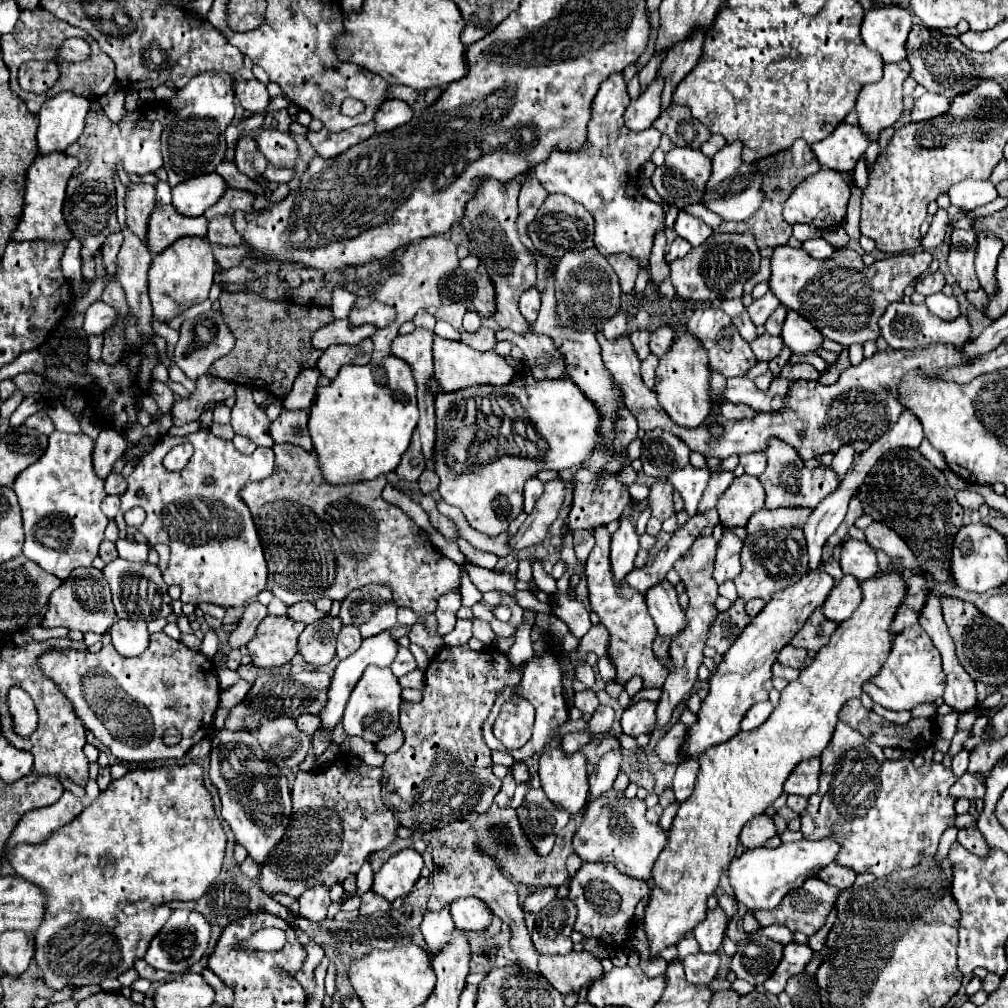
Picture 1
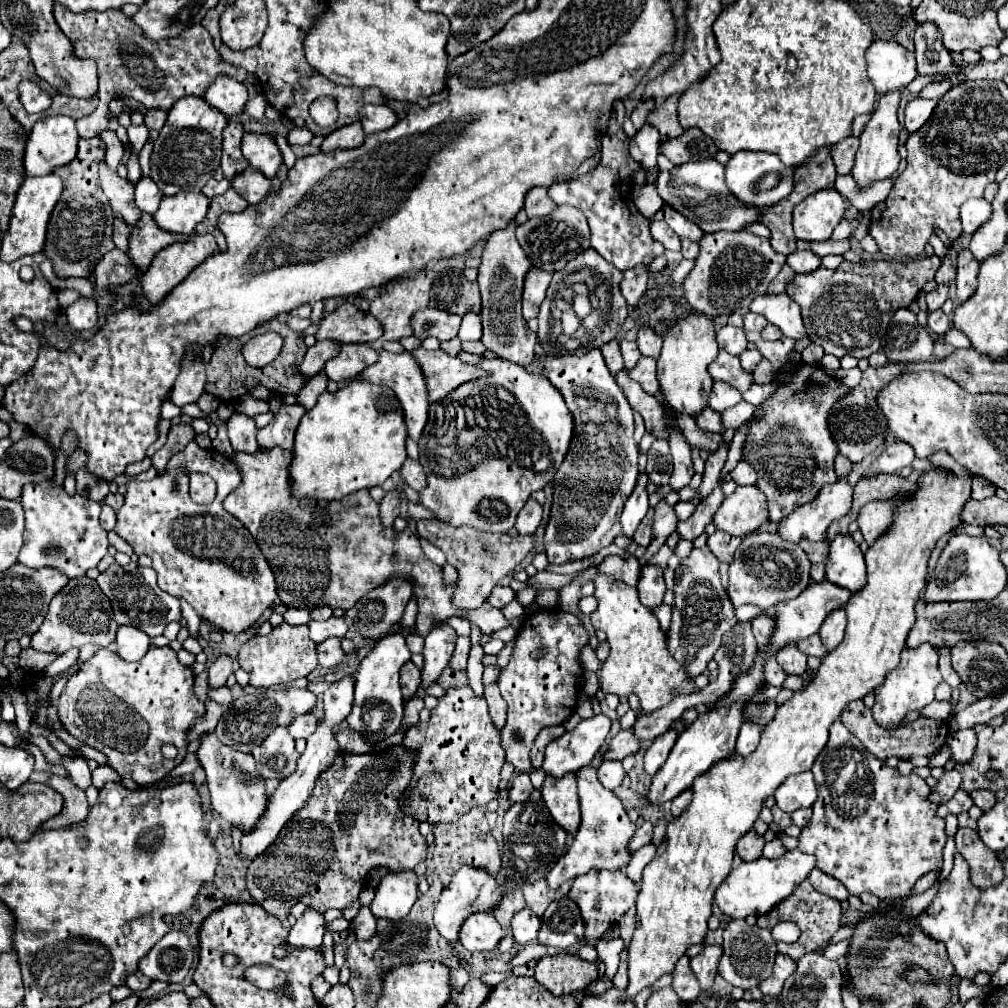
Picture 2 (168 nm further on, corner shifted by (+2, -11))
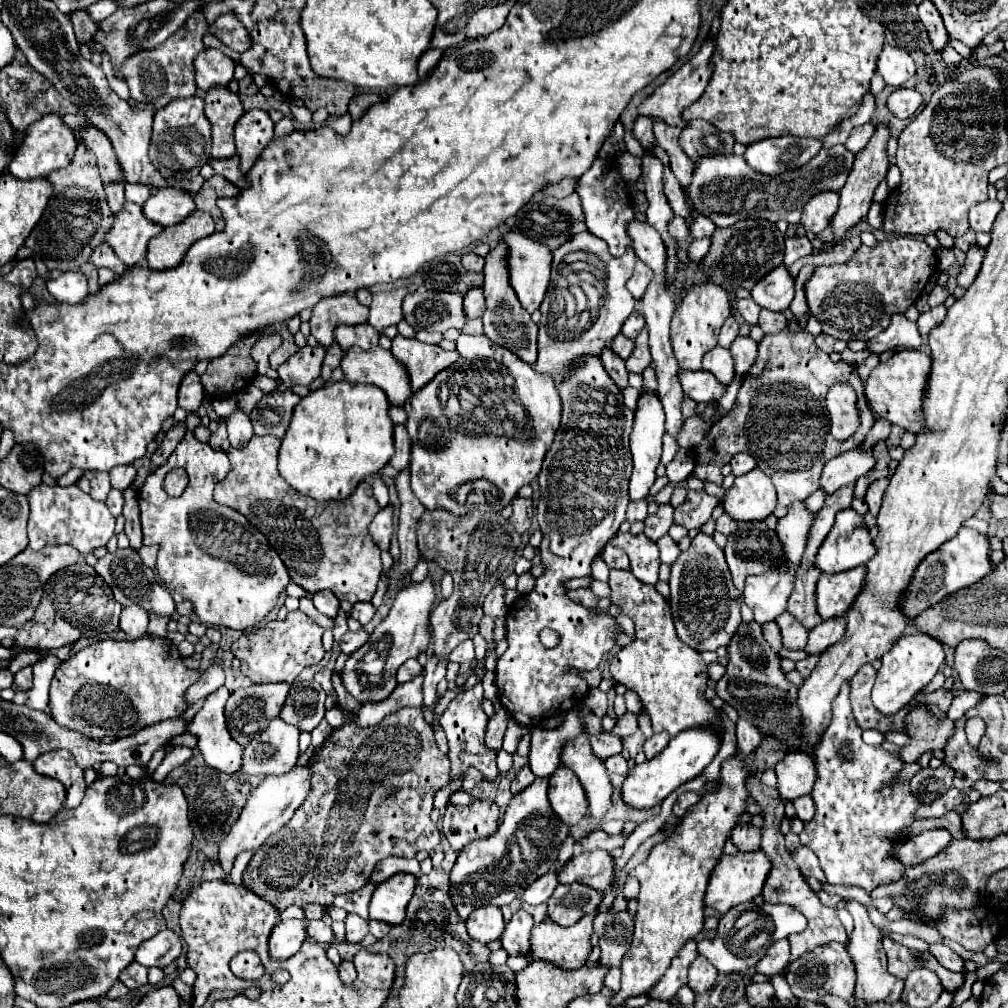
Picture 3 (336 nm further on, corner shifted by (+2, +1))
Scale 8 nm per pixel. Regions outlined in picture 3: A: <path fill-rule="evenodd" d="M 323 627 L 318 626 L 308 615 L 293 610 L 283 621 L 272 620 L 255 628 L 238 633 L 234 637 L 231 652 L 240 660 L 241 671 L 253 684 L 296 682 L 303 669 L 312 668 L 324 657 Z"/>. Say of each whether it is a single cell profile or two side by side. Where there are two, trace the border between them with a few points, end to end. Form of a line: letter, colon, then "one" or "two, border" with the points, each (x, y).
A: one

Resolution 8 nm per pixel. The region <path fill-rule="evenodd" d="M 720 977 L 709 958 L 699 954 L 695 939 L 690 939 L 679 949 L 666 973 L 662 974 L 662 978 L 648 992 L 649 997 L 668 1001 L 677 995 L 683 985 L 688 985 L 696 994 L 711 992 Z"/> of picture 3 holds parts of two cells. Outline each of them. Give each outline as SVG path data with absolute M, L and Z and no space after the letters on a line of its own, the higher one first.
M690 939L679 949L679 953L672 959L666 973L648 992L650 998L660 1001L668 1001L677 995L680 987L687 985L689 965L694 962L699 951L695 939Z
M698 954L689 965L687 985L696 994L711 992L714 984L720 979L719 971L710 964L709 958Z

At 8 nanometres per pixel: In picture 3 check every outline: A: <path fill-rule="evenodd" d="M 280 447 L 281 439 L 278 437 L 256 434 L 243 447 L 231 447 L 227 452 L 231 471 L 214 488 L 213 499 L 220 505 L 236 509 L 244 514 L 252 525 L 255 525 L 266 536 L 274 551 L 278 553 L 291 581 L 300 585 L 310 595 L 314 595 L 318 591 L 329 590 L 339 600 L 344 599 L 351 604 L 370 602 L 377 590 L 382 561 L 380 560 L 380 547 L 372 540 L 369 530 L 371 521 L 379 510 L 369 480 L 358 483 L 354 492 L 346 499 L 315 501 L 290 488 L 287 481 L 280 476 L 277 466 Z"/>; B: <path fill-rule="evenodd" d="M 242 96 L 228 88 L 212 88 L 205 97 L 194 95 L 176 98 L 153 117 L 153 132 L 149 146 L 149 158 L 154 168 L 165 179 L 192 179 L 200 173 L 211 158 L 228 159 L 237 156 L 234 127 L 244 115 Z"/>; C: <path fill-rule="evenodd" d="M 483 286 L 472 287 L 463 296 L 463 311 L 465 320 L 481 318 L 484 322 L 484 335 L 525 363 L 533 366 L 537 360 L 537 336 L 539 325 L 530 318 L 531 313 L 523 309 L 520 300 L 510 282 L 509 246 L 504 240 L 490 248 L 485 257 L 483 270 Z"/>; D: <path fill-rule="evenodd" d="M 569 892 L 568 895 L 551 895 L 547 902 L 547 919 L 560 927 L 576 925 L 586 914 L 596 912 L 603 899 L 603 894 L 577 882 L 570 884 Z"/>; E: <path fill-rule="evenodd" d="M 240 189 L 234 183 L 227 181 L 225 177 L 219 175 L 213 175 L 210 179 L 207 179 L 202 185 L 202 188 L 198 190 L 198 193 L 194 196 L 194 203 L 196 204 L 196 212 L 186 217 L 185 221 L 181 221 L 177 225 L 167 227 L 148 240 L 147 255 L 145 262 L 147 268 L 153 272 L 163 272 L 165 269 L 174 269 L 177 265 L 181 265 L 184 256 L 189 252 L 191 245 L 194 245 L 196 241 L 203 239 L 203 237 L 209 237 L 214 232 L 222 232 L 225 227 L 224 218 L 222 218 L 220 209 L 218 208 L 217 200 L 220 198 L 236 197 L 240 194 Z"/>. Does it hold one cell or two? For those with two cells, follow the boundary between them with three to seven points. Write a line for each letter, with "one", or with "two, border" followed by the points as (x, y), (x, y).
A: one
B: two, border (203, 98), (203, 112), (210, 123), (211, 157)
C: two, border (482, 287), (485, 309), (481, 318)
D: one
E: two, border (196, 209), (206, 212), (211, 217), (214, 221), (215, 231)

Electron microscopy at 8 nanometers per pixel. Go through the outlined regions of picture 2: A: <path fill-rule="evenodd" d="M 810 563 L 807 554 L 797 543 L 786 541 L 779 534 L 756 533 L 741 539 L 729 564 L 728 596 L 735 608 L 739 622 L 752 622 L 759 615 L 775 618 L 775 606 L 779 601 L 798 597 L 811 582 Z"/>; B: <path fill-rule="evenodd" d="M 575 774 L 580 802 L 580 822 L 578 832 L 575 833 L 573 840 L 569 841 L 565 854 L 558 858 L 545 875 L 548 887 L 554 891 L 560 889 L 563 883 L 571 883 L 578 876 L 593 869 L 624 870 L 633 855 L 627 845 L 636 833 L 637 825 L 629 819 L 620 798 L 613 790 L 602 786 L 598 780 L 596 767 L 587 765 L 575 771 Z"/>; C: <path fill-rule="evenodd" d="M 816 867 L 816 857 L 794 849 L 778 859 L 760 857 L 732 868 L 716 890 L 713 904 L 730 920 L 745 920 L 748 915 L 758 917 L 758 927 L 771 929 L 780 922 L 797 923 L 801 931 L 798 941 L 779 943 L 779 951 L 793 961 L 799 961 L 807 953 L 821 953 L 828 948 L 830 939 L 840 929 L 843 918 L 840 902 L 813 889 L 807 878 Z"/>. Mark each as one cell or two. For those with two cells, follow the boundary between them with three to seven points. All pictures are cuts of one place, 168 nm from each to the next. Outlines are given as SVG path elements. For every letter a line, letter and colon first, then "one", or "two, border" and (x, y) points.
A: two, border (735, 608), (748, 603), (755, 604), (759, 608), (774, 608)
B: one
C: two, border (806, 880), (764, 915), (757, 916)

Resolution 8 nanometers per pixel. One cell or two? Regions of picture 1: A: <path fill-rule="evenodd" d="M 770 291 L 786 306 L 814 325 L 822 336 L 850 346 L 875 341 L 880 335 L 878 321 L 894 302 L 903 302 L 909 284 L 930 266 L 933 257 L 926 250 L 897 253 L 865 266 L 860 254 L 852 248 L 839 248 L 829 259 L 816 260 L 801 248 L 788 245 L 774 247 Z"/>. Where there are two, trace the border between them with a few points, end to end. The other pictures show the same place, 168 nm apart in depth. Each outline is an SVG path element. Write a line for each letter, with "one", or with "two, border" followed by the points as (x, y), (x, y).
A: one

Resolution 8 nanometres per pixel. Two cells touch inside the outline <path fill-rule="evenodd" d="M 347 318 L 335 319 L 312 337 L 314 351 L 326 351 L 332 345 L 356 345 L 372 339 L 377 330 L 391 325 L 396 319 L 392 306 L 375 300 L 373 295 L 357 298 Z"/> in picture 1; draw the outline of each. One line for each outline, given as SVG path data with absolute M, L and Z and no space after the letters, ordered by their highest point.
M372 294L365 298L357 298L355 303L347 317L352 325L359 326L367 323L381 329L391 325L396 319L395 309L375 300Z
M348 318L335 319L323 326L312 337L314 351L326 351L332 345L356 345L363 340L372 339L379 328L364 323L355 326Z

